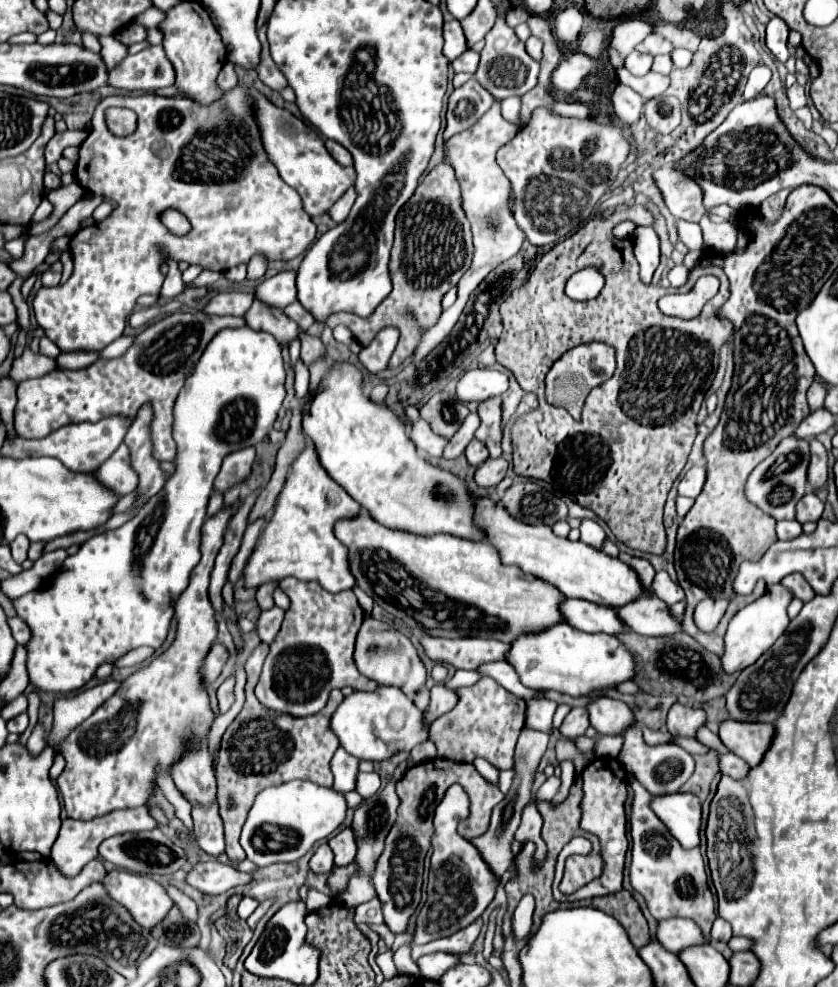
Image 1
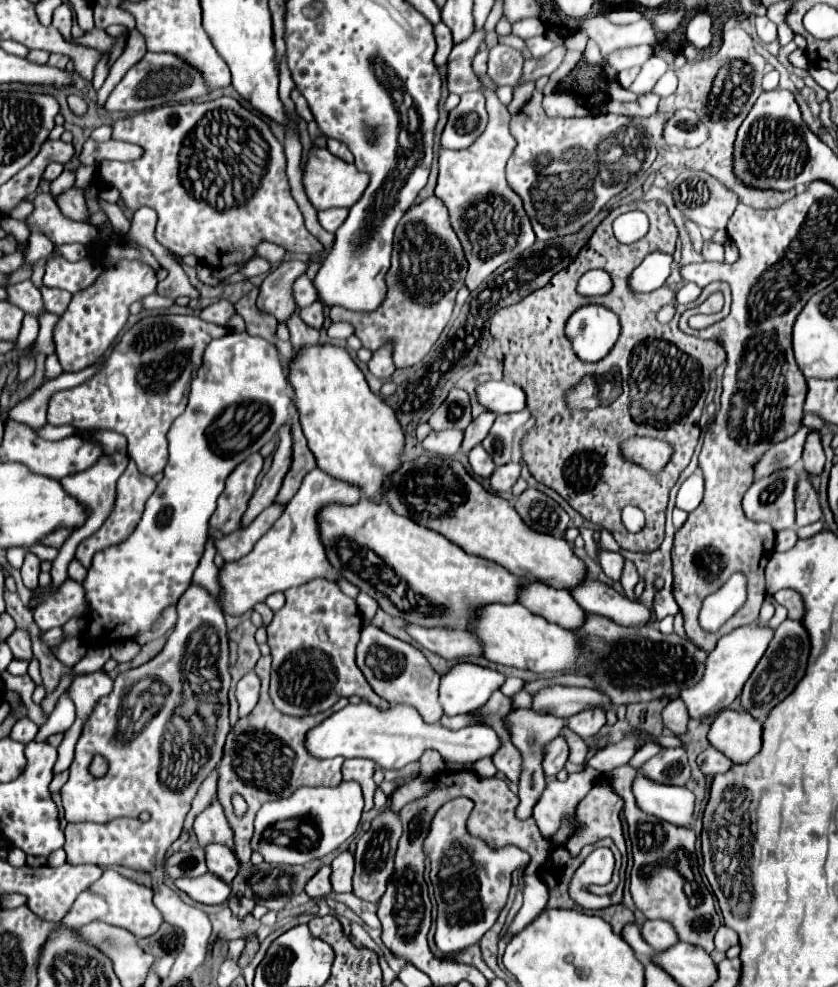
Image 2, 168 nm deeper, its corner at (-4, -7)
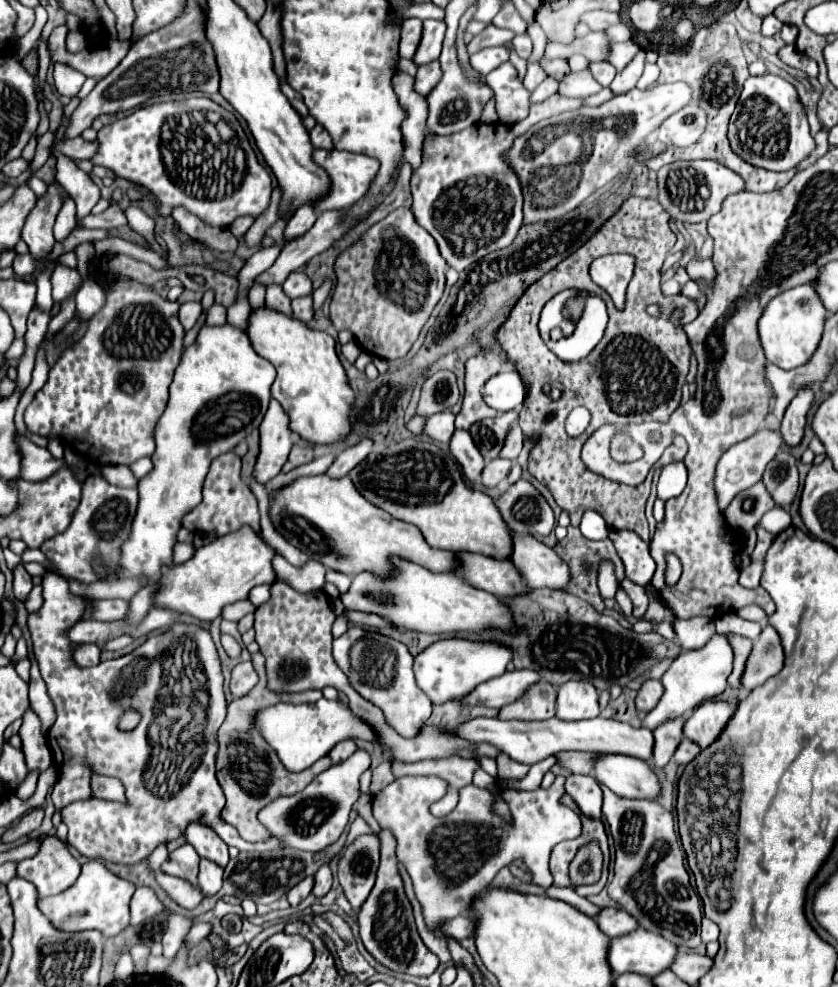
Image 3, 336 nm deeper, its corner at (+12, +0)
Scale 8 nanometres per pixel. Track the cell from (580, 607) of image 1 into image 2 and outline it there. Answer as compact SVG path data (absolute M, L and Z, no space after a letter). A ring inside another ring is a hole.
M524 581L516 603L532 609L532 613L546 617L552 623L562 625L568 631L578 629L584 623L584 611L572 599L572 595L564 589L552 589L544 583Z

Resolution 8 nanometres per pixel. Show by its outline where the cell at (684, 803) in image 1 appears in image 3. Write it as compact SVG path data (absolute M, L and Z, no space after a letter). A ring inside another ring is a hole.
M606 754L596 762L594 776L622 798L656 800L662 794L662 784L656 772L652 772L648 762L640 758Z

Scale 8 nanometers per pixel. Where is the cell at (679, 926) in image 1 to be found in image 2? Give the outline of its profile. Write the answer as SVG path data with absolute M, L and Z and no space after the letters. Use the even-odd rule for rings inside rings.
M644 921L642 929L640 929L644 941L656 951L664 951L668 947L672 947L678 937L676 937L676 931L672 929L672 925L668 925L668 921Z

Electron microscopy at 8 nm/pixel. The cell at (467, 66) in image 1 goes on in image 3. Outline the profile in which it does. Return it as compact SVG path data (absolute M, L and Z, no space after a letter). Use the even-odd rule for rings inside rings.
M488 26L482 34L474 36L472 42L468 44L468 54L474 54L482 48L488 48L488 46L496 46L496 44L506 44L514 38L514 32L510 30L502 30L502 28L496 28L496 26Z

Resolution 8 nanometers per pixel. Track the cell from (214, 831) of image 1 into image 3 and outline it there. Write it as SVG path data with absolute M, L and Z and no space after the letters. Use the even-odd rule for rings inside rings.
M202 858L200 860L200 872L198 872L198 886L202 890L204 896L212 896L220 890L222 886L222 874L224 874L224 868L218 866L216 862L208 860L208 858Z

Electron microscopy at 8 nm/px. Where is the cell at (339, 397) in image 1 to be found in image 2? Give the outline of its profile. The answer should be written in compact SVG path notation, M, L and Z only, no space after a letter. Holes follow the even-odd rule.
M304 345L288 363L288 381L318 467L332 477L358 485L364 497L384 501L380 485L388 483L390 473L400 467L404 433L394 411L370 391L348 351L336 345Z

